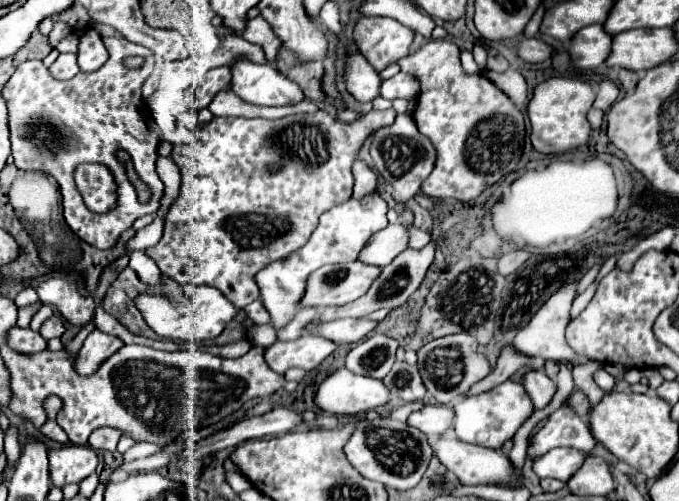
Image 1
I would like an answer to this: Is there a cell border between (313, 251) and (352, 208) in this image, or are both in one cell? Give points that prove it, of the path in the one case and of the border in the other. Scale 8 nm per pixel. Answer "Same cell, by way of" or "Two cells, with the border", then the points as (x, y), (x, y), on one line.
Same cell, by way of (329, 234)

